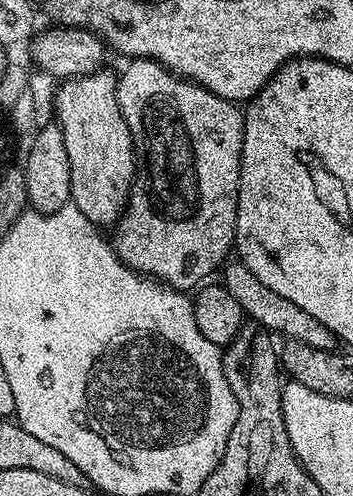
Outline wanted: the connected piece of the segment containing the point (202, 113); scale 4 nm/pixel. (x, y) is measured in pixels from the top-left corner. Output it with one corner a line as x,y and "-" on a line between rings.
129,59
126,62
126,67
119,71
117,75
117,100
119,101
119,109
126,115
129,121
129,128
133,130
133,149
137,156
137,161
140,167
138,170
136,180
133,187
129,191
129,205
125,209
125,214
117,220
115,224
115,232
117,236
112,236
111,243
117,252
117,256
123,260
124,263
132,269
132,271
140,271
141,274
149,276
150,279
156,279
159,283
164,283
166,287
172,287
178,291
186,293
192,292
198,285
204,284
205,279
213,270
220,268
226,262
227,256
225,254
232,252
235,247
235,240
237,238
237,190
239,189
239,177
241,176
241,154
243,153
243,133
245,132
245,117
242,108
236,103
230,103
228,99
219,97
215,93
211,93
205,87
200,87
198,83
191,83
188,79
182,79
181,76
173,74
173,72
166,69
161,63
157,63
153,59

